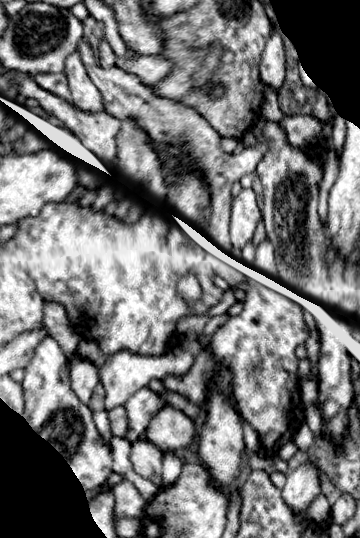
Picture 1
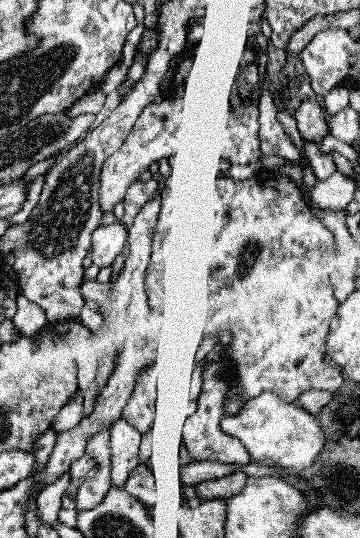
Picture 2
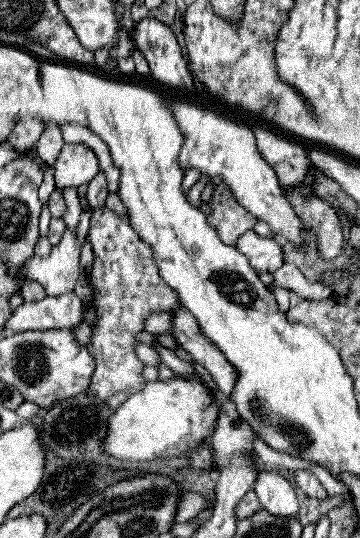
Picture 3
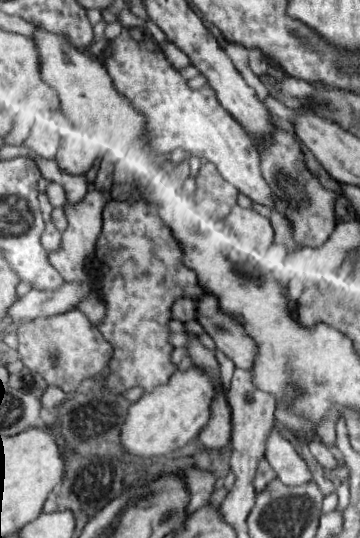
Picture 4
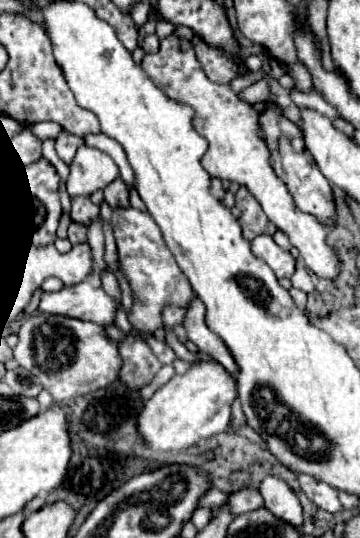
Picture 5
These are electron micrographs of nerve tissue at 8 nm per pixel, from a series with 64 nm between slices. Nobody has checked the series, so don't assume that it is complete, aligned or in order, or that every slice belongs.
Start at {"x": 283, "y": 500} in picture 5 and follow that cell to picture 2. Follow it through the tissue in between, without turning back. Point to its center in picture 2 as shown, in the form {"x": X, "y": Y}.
{"x": 125, "y": 440}

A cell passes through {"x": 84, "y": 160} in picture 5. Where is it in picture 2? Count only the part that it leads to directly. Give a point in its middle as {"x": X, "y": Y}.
{"x": 311, "y": 123}

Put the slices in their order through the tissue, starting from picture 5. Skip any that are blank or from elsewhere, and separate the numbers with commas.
5, 3, 4, 1, 2

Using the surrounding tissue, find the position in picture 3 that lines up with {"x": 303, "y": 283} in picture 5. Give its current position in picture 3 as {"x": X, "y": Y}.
{"x": 287, "y": 275}

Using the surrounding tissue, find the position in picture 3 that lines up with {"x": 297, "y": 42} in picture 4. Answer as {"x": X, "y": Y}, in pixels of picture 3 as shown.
{"x": 292, "y": 105}

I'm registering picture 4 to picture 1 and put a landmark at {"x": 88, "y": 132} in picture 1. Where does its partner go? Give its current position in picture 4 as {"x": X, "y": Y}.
{"x": 248, "y": 409}

